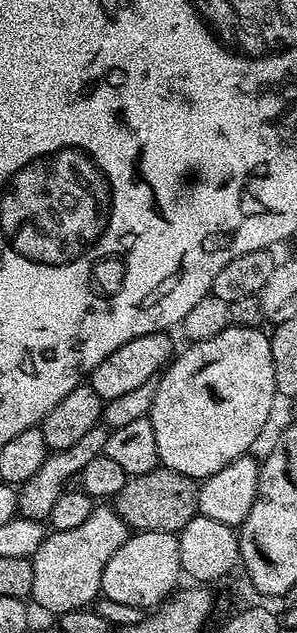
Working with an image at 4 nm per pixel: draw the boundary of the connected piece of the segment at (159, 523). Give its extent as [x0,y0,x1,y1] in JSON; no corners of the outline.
[113,464,199,535]

